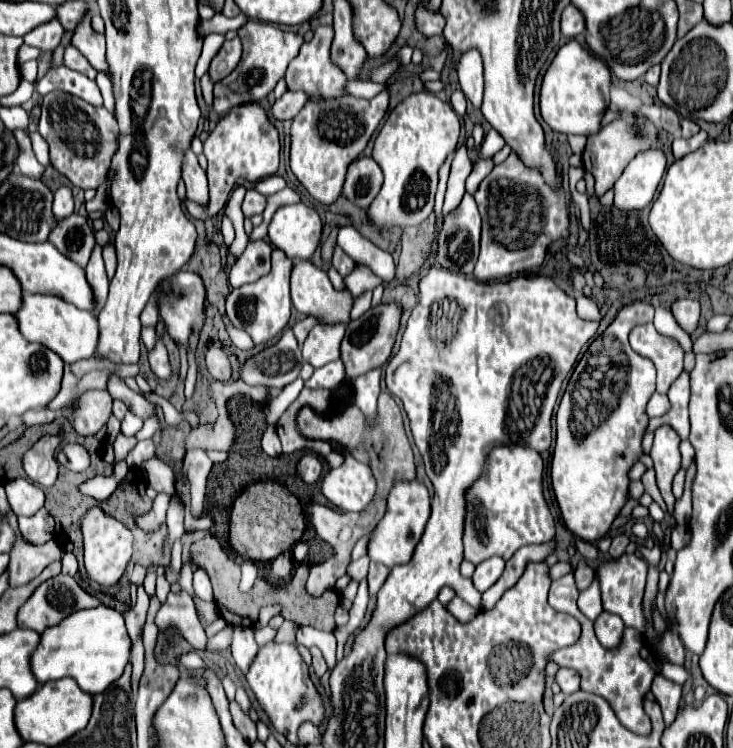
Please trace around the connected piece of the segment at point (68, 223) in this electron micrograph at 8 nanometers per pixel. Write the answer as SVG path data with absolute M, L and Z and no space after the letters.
M79 213L59 219L57 225L49 233L49 241L59 249L59 253L79 263L81 267L87 265L91 249L95 245L93 229L89 229L87 217Z

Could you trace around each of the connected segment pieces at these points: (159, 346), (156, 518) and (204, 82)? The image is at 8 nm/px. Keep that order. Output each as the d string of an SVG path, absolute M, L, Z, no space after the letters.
M155 327L157 329L157 343L155 347L149 351L149 363L151 363L151 369L153 373L159 377L159 379L165 379L169 381L173 377L173 371L171 371L171 363L169 363L169 355L167 355L167 349L163 345L163 327Z
M157 495L153 509L145 515L135 517L135 525L147 533L155 533L165 525L165 511L169 507L169 499L165 495Z
M208 71L200 79L200 85L205 102L212 108L213 103L213 83L210 80Z

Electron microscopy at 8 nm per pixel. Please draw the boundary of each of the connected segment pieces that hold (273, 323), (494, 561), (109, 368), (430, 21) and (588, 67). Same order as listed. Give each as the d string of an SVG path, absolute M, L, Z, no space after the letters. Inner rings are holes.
M273 249L271 263L273 263L273 267L271 267L269 275L261 277L255 283L233 289L227 297L227 317L229 317L231 325L247 331L255 345L265 345L267 341L275 339L285 329L285 325L289 323L289 315L291 315L289 275L291 275L293 261L283 251Z
M491 557L483 563L479 563L473 573L473 587L479 593L485 593L501 577L503 569L505 569L505 561L501 557Z
M97 357L65 365L61 391L47 407L59 411L87 389L107 389L107 377L111 373L115 373L121 379L135 377L139 373L139 365L113 365Z
M425 1L419 5L419 9L417 9L417 13L415 13L415 19L417 19L417 29L419 29L423 35L427 35L427 37L437 35L437 27L441 27L441 31L443 31L443 27L445 27L445 19L441 17L441 13L429 13L429 11L425 9Z
M577 41L563 45L557 51L543 79L541 117L553 131L565 135L585 135L585 137L595 135L601 129L601 119L607 109L609 87L611 87L611 71L607 69L607 65L603 65L603 61L599 61L587 47L583 47ZM565 117L575 117L577 121L565 121ZM565 125L575 125L575 127L565 127Z

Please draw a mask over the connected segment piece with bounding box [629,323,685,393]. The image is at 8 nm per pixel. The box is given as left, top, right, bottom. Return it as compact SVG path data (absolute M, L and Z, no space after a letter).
M653 323L637 325L631 335L629 343L633 351L653 361L657 369L657 393L667 393L671 383L681 375L683 371L683 347L677 339L665 337L657 333Z

